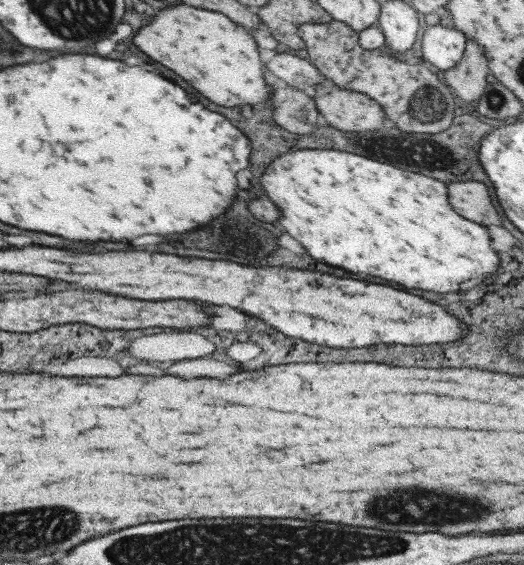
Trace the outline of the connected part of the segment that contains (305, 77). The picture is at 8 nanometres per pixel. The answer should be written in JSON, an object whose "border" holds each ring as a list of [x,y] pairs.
{"border":[[[276,53],[265,66],[286,84],[311,94],[315,86],[326,83],[325,76],[305,58],[292,53]]]}

